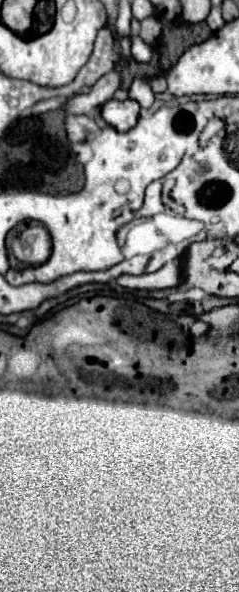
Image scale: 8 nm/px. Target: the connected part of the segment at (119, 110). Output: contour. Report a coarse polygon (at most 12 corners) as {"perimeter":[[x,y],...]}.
{"perimeter":[[111,99],[101,107],[101,119],[115,131],[135,127],[139,103]]}

